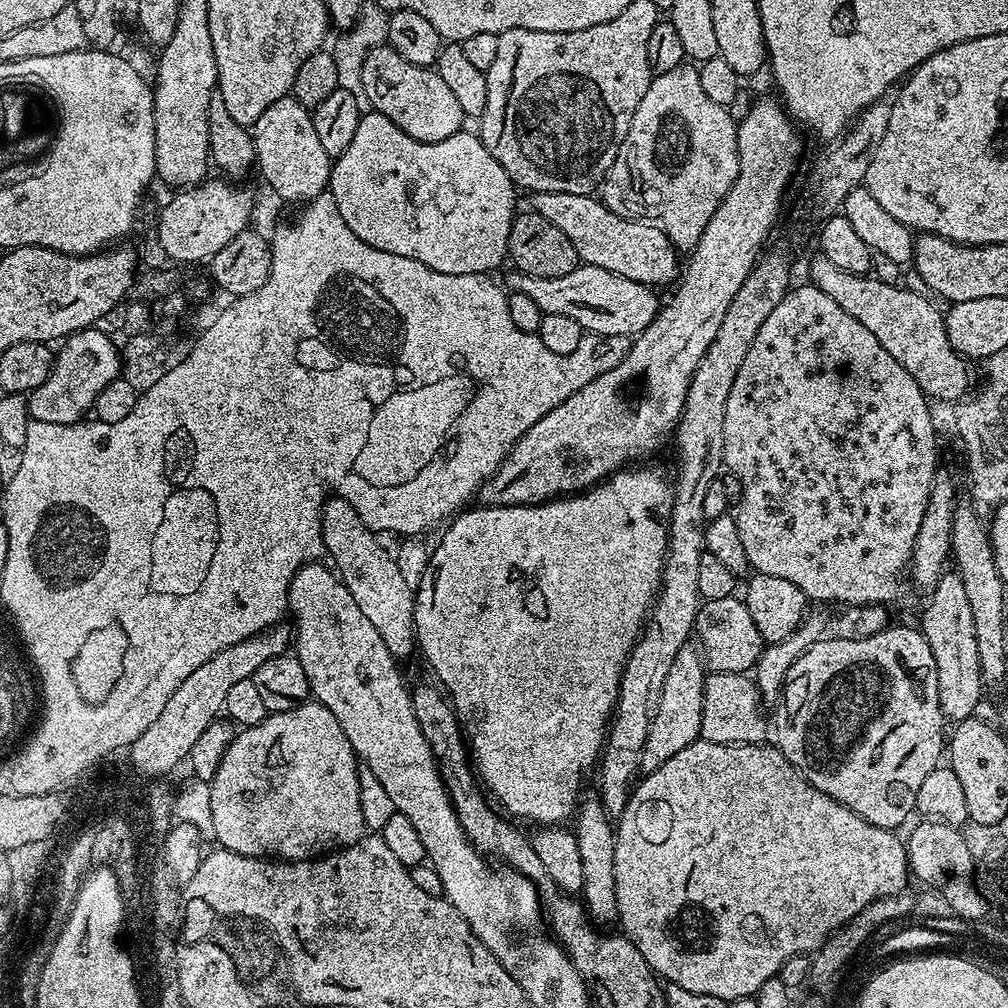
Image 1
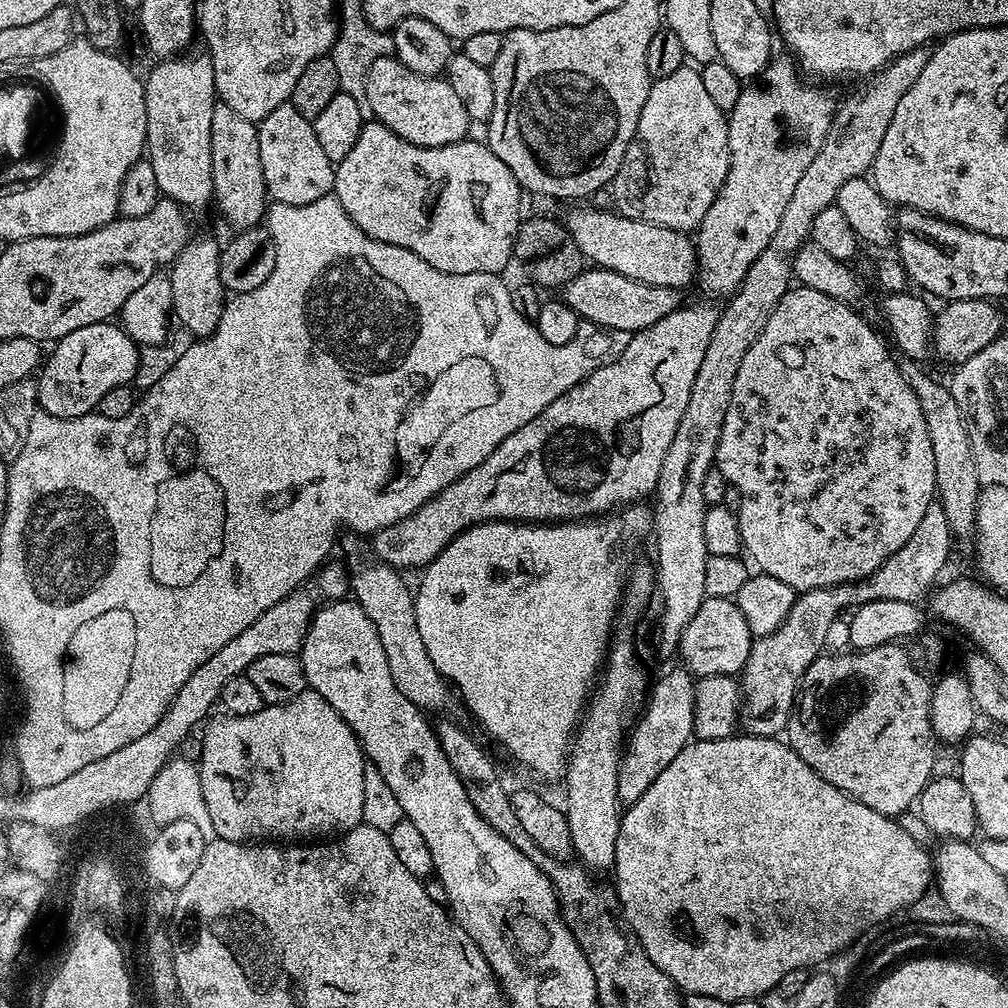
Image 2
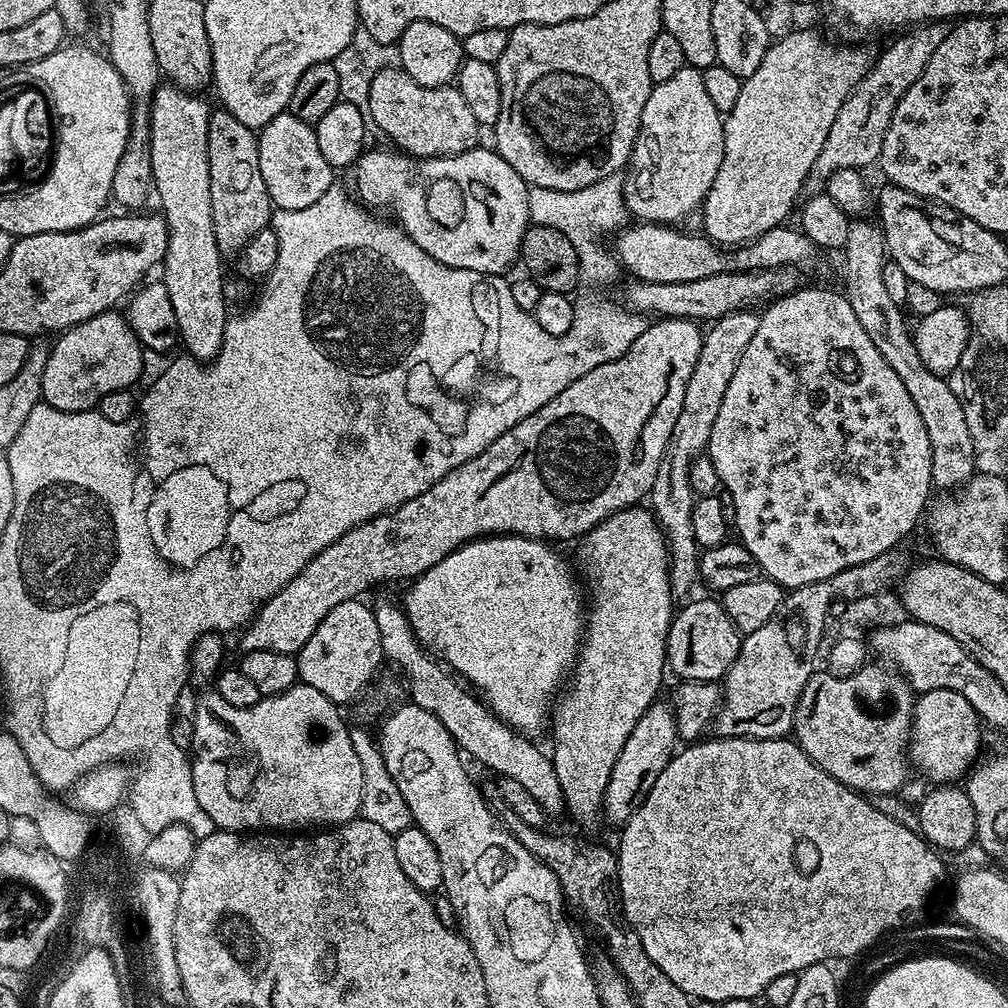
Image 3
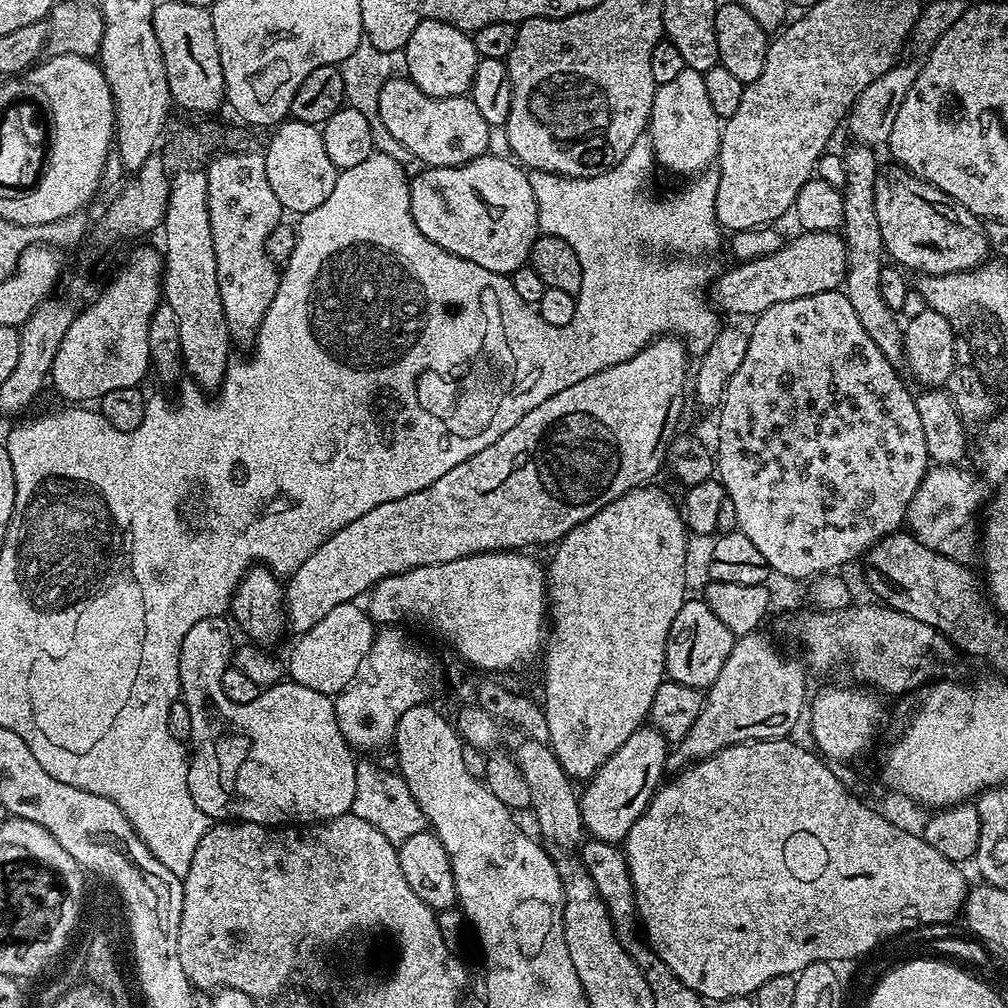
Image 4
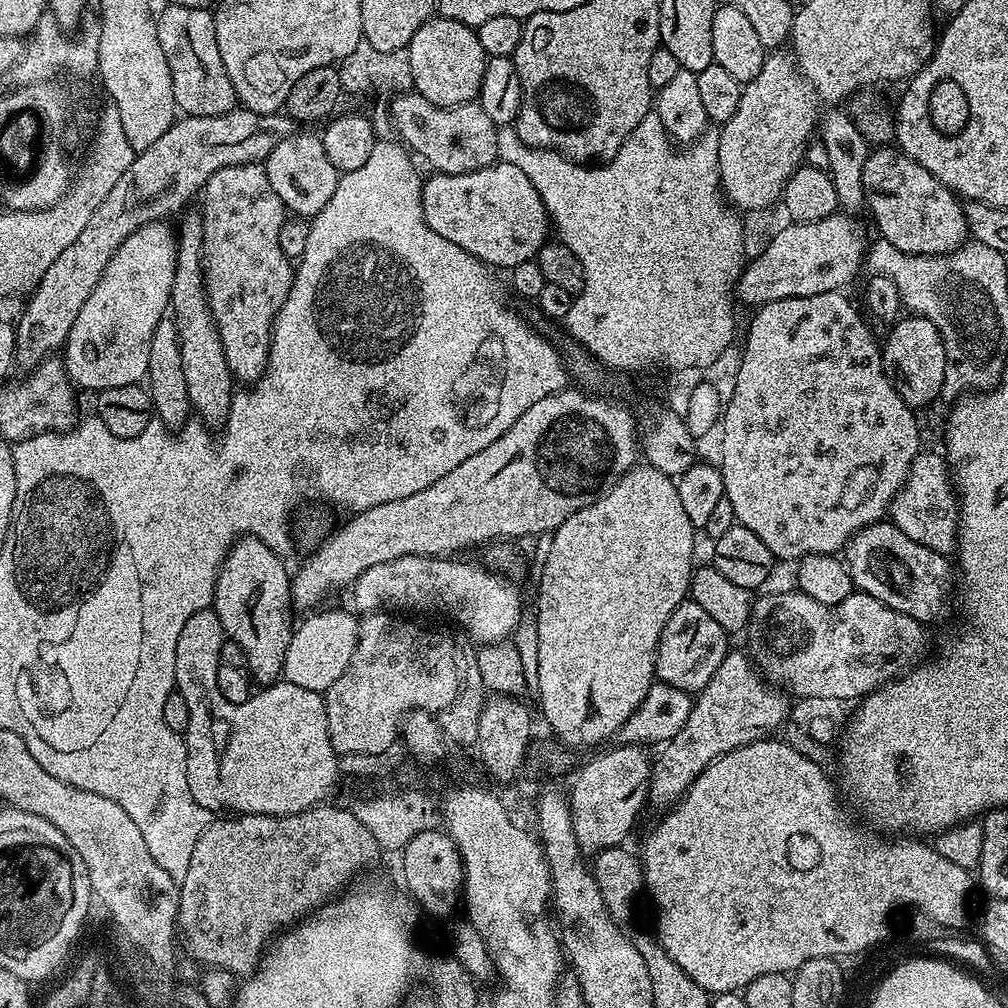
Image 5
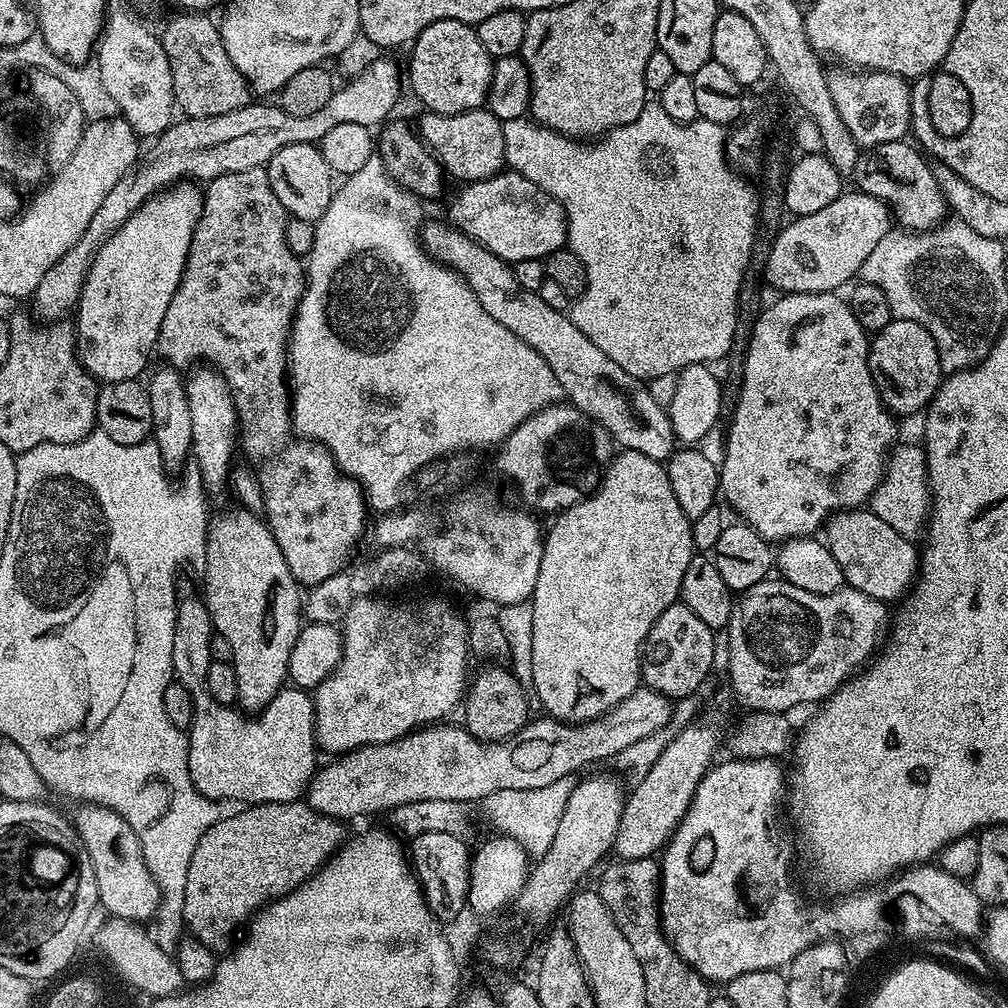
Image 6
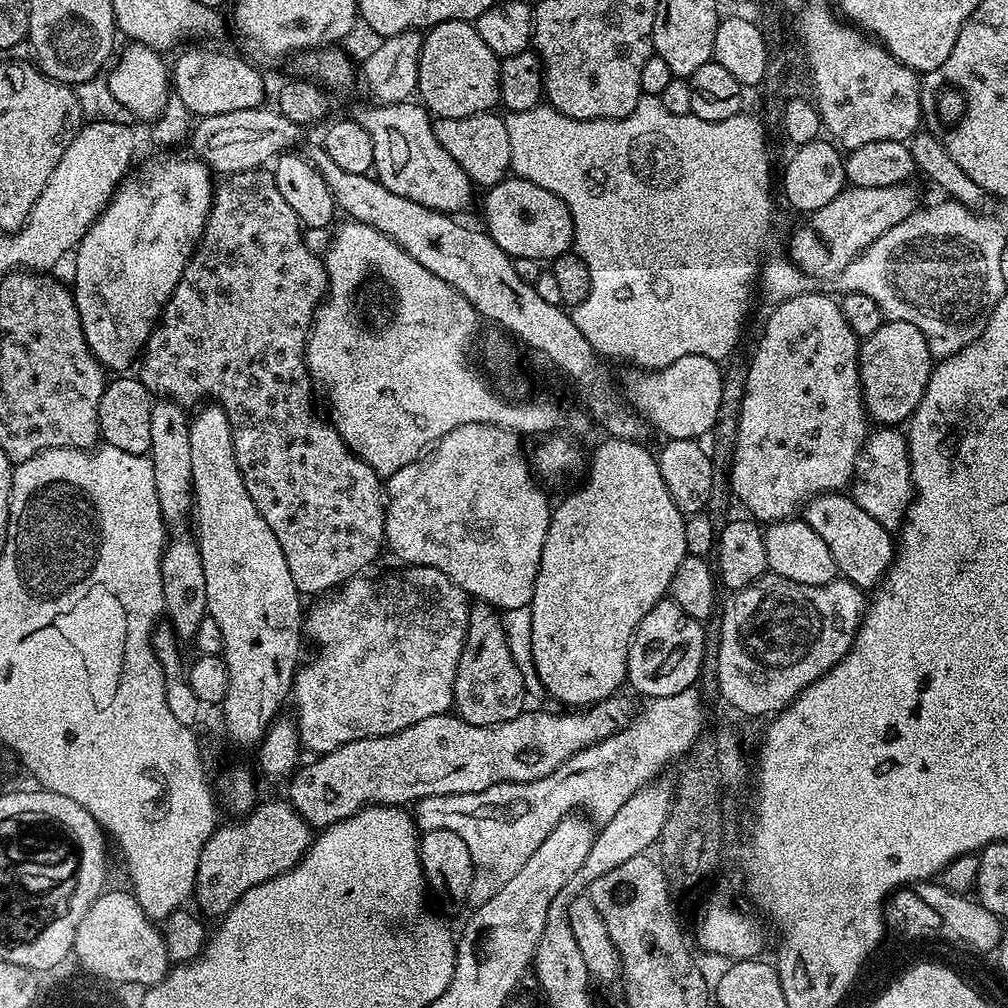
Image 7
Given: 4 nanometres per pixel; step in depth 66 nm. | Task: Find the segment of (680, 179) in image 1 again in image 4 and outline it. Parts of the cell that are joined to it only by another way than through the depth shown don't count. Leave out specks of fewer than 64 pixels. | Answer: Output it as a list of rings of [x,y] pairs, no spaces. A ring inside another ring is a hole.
[[[684,68],[671,82],[659,85],[654,94],[654,106],[646,129],[652,154],[661,169],[676,176],[692,178],[703,173],[708,163],[720,154],[720,129],[722,117],[714,114],[714,106],[706,95],[704,74]]]

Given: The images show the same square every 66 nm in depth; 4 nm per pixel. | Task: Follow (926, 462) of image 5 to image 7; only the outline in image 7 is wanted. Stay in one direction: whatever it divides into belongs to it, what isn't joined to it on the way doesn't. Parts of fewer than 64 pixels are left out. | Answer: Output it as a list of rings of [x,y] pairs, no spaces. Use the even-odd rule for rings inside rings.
[[[880,426],[869,435],[850,485],[850,495],[862,510],[866,510],[866,514],[878,518],[884,528],[899,529],[914,495],[912,458],[908,454],[908,437],[903,431],[892,426]]]

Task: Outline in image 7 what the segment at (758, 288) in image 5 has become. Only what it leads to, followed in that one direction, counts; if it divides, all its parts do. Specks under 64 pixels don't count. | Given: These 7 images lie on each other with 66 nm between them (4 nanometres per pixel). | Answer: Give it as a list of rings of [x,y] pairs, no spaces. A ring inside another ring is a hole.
[[[905,182],[894,186],[858,186],[857,188],[845,186],[836,195],[834,202],[826,202],[822,210],[811,213],[805,219],[808,221],[793,234],[792,241],[788,244],[789,254],[787,253],[791,263],[795,264],[797,269],[808,278],[811,276],[839,277],[840,272],[846,270],[846,266],[850,266],[850,262],[854,262],[854,258],[861,256],[878,237],[886,234],[890,226],[898,226],[898,222],[910,218],[910,214],[914,214],[917,208],[921,207],[920,192],[914,185],[915,183]]]

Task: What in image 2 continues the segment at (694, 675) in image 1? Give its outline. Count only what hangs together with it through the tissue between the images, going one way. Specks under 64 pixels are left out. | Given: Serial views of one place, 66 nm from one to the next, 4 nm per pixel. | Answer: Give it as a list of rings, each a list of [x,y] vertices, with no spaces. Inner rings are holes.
[[[675,667],[670,669],[657,684],[655,681],[651,685],[650,695],[643,705],[644,717],[640,721],[639,719],[635,721],[627,739],[616,787],[621,805],[627,806],[638,802],[638,798],[642,798],[646,790],[650,790],[650,782],[654,782],[654,778],[658,778],[658,774],[662,774],[662,770],[666,770],[666,766],[670,766],[670,762],[674,762],[677,754],[693,739],[696,680],[687,668]]]

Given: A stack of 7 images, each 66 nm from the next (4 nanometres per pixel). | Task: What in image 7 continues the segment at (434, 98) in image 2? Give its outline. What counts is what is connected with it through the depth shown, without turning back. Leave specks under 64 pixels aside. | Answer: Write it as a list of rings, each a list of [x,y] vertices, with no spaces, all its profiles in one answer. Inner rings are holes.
[[[495,111],[479,112],[466,118],[437,119],[434,124],[436,137],[442,150],[446,150],[446,154],[450,154],[450,158],[454,158],[454,162],[458,162],[462,170],[466,170],[473,185],[480,187],[481,184],[481,189],[484,190],[505,180],[512,166],[510,137],[506,135],[504,116],[496,115]]]

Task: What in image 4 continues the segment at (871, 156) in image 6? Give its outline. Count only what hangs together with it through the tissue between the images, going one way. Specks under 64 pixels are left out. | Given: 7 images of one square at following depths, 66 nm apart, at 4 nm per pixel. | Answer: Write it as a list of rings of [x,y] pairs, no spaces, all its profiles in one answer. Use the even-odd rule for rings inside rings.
[[[899,166],[881,167],[874,182],[874,210],[878,214],[878,226],[882,226],[884,251],[892,256],[901,269],[925,276],[941,276],[951,272],[971,272],[989,259],[988,233],[981,217],[966,210],[962,202],[950,198],[938,186],[918,178]]]

